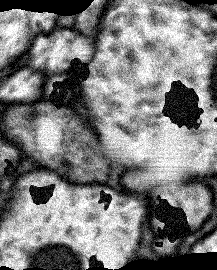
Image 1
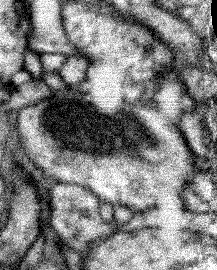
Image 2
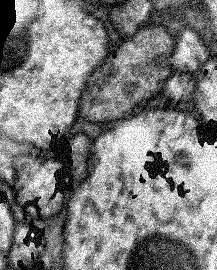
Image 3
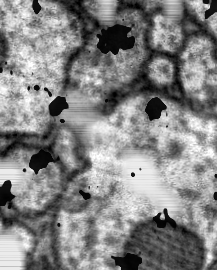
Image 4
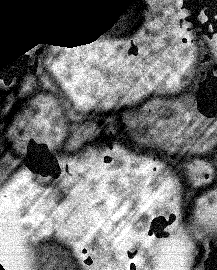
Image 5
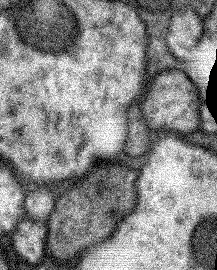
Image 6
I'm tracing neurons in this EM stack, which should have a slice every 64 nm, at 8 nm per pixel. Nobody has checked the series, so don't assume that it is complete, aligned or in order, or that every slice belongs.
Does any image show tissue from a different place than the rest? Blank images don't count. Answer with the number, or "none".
2

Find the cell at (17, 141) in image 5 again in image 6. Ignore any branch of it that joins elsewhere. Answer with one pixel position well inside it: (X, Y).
(170, 103)

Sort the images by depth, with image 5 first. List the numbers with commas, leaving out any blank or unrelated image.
5, 4, 3, 1, 6

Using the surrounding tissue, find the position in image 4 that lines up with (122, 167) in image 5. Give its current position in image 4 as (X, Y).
(113, 132)

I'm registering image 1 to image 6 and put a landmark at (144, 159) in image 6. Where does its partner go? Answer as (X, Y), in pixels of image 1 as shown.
(120, 188)

